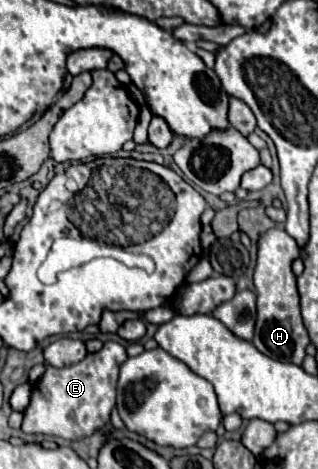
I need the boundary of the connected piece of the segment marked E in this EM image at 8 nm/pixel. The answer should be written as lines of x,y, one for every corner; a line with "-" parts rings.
108,341
100,351
88,353
80,363
62,369
48,365
44,377
32,389
32,401
24,411
22,431
62,439
82,439
92,435
110,419
110,411
116,403
118,369
126,359
126,349
116,341

